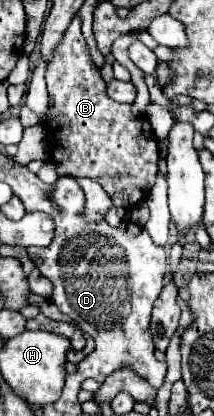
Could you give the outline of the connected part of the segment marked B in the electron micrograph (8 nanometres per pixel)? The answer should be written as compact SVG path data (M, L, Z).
M78 16L68 26L54 60L48 64L46 84L48 94L54 98L54 108L48 110L46 136L58 176L88 176L98 180L118 208L140 204L154 186L158 144L146 118L134 118L130 104L108 98L104 80L80 32Z

